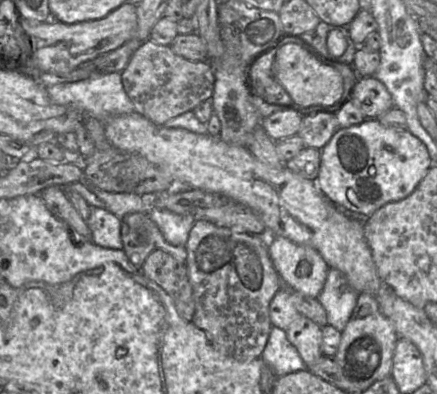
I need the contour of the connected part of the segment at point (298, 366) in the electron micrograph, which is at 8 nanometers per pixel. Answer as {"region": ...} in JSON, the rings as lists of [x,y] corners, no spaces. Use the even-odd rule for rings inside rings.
{"region":[[[273,325],[261,358],[277,378],[307,369],[298,350],[288,340],[286,331]]]}

